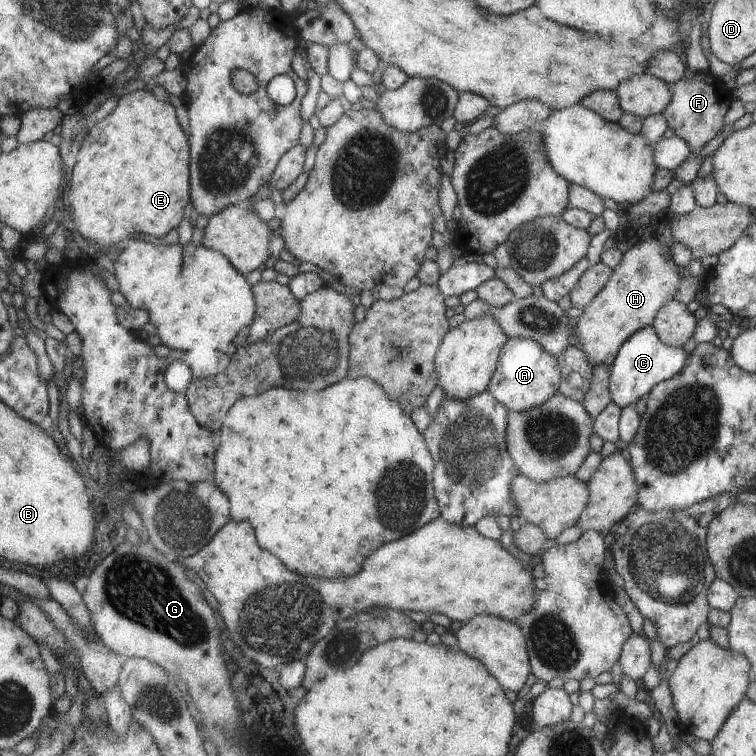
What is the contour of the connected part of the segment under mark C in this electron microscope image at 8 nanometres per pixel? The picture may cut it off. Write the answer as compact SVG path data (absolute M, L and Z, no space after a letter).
M652 325L640 328L629 336L619 348L614 362L610 364L608 376L608 389L610 400L620 409L632 405L645 394L650 388L677 374L685 364L685 352L683 347L663 344L658 333Z

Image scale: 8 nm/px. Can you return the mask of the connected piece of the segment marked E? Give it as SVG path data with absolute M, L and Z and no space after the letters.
M145 89L121 95L107 116L90 124L75 154L68 181L72 224L82 238L99 246L111 246L135 232L162 238L181 222L183 208L189 202L187 138L183 131L179 130L173 106Z

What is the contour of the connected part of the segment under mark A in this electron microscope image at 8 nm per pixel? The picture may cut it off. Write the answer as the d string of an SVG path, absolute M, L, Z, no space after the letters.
M509 337L502 347L498 364L487 383L486 389L505 408L511 411L527 411L546 402L555 395L560 383L560 370L556 358L537 341L527 337Z

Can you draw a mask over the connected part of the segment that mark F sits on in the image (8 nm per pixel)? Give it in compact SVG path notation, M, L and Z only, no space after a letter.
M687 68L679 80L668 84L672 96L670 104L661 114L666 118L666 123L672 128L674 135L688 144L691 154L697 154L701 147L719 132L723 124L723 116L729 108L731 96L719 79L715 78L709 70L691 72Z

